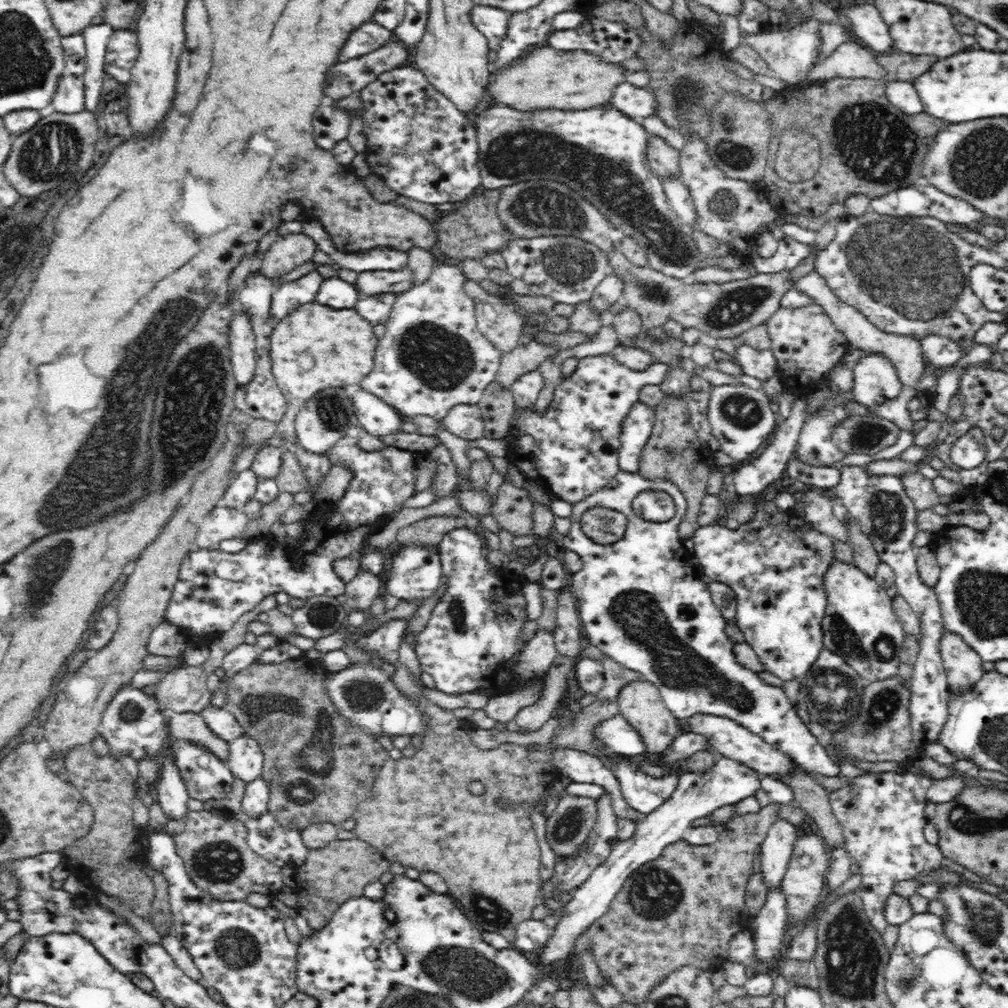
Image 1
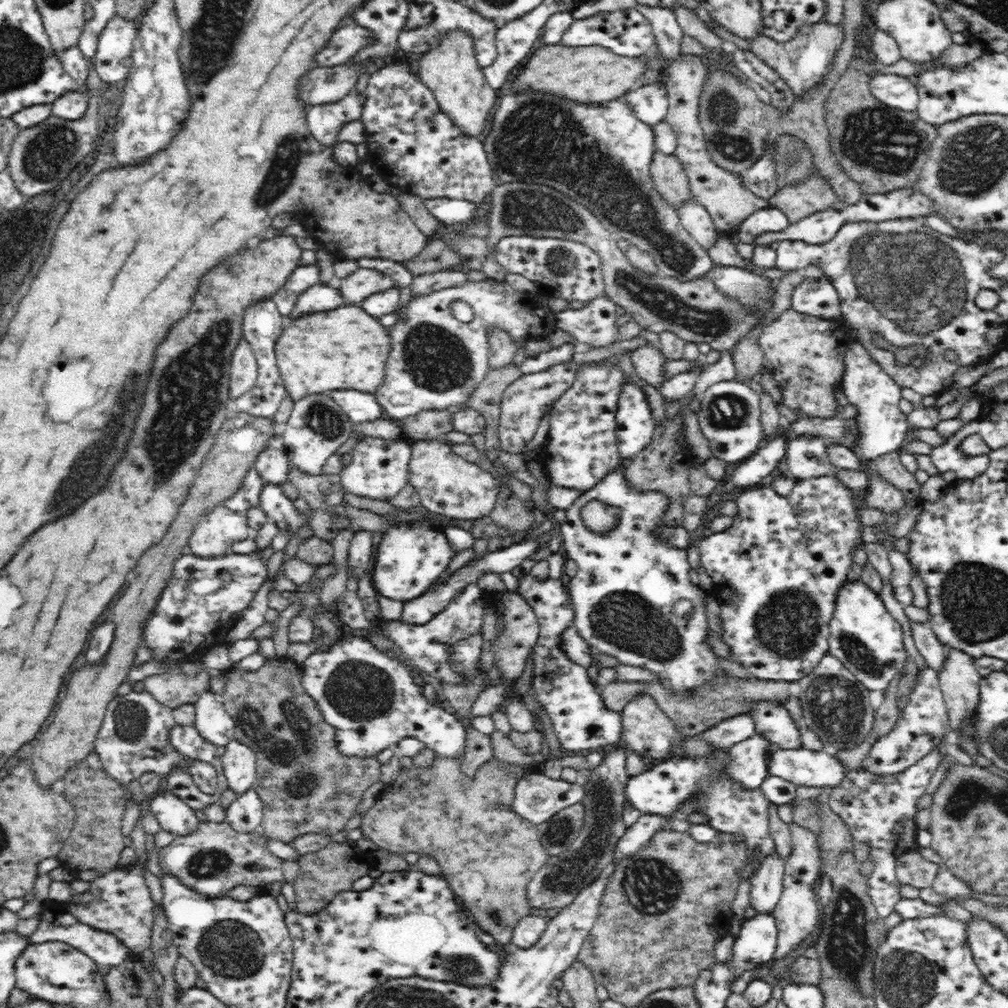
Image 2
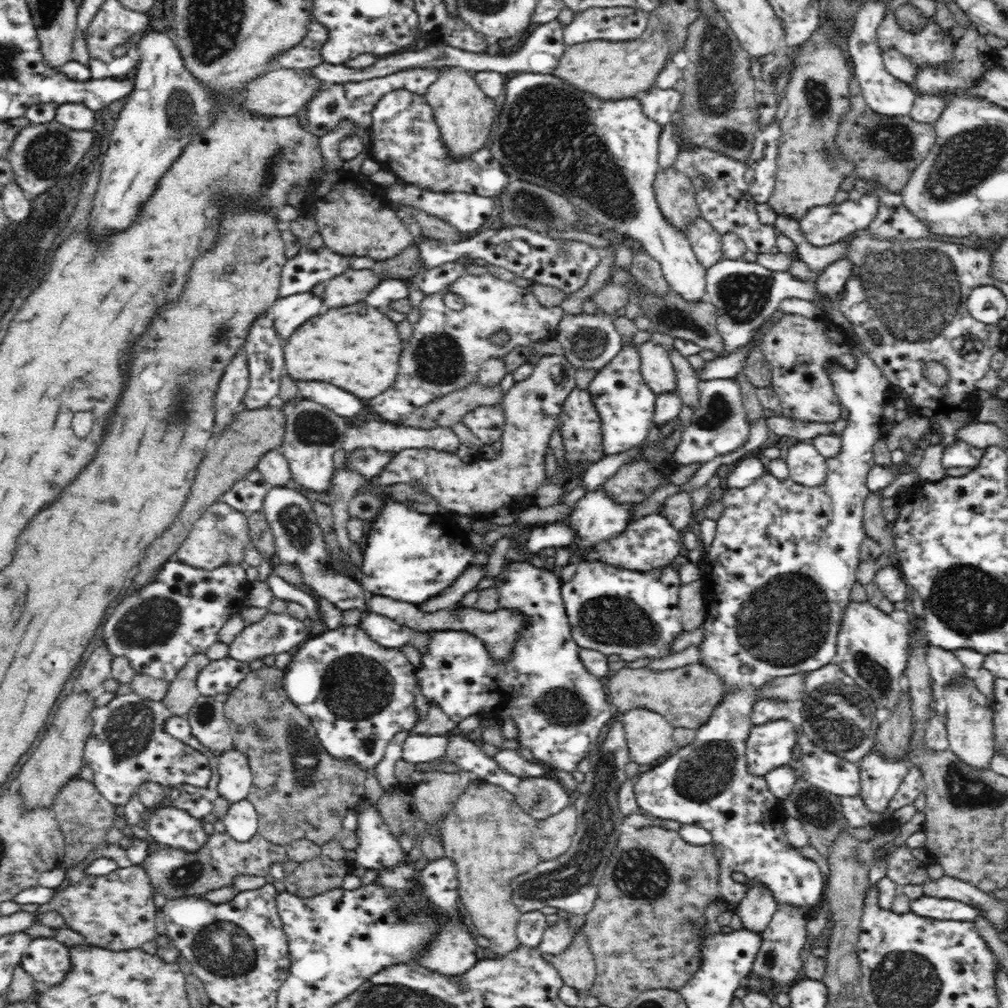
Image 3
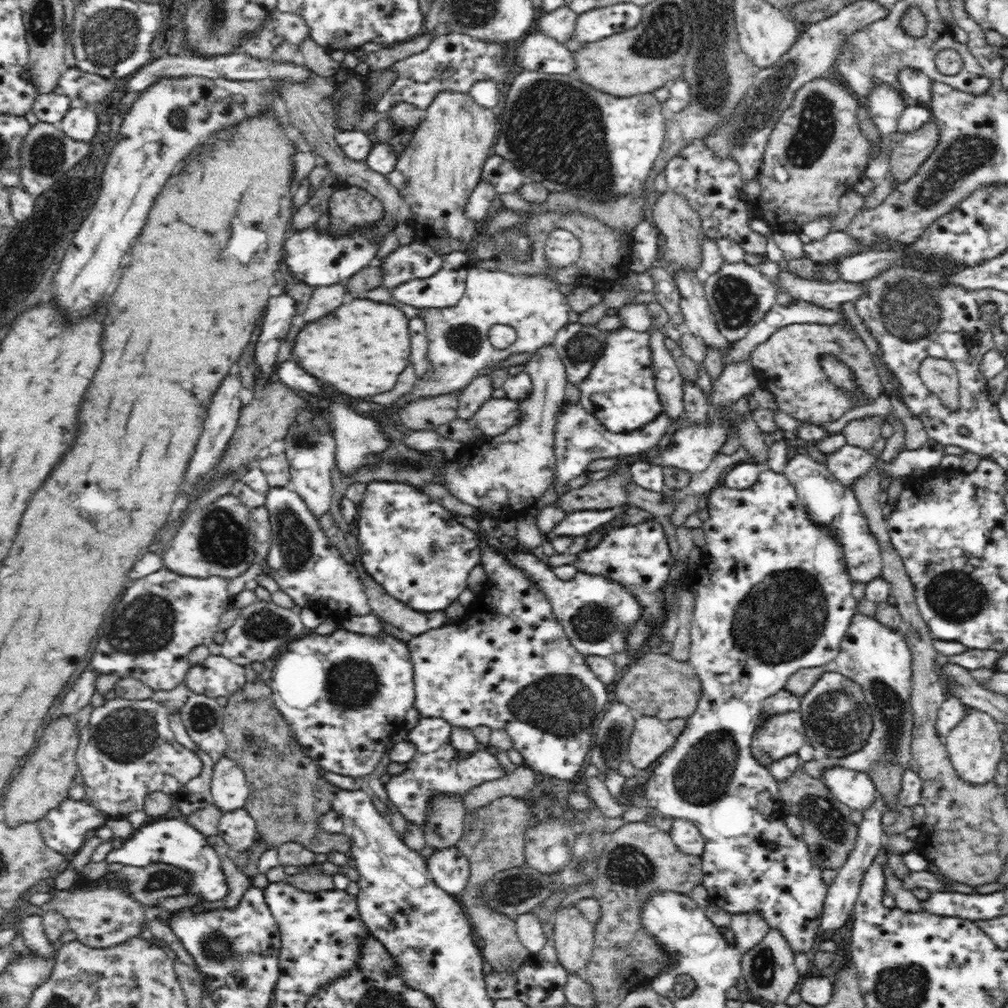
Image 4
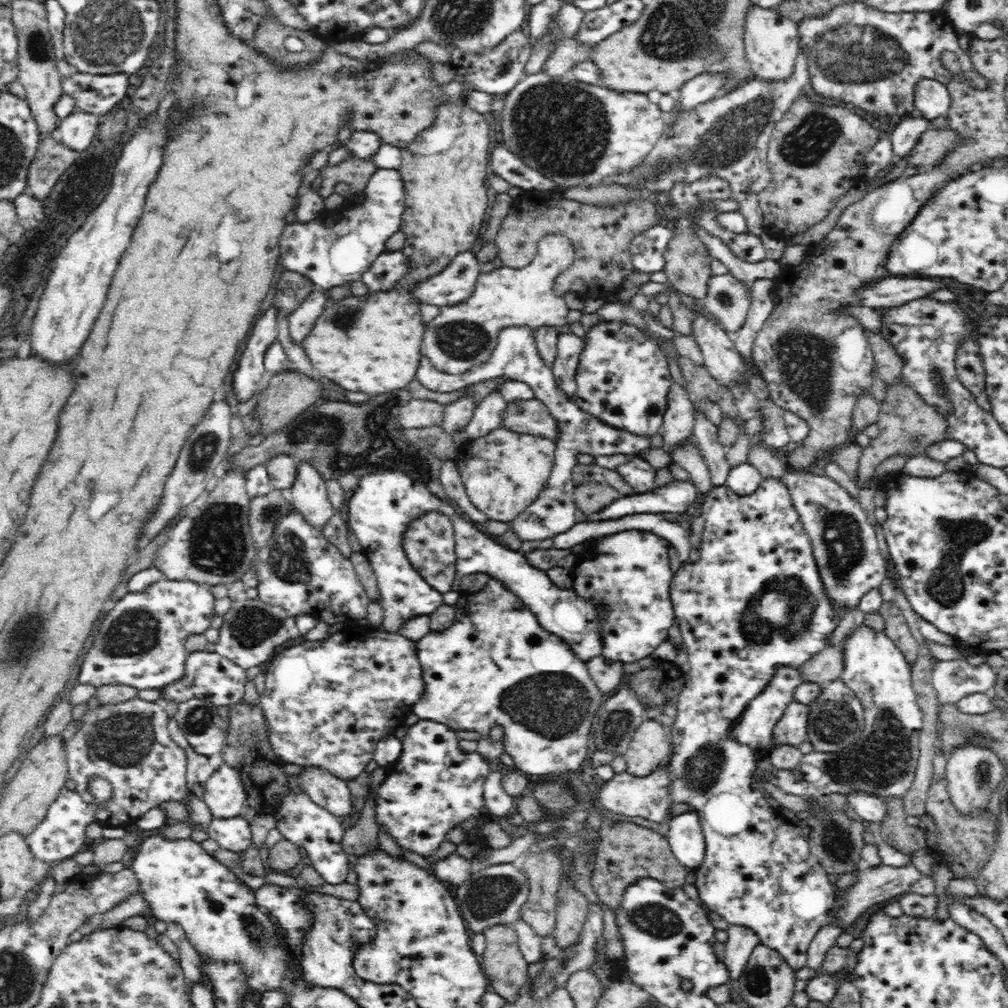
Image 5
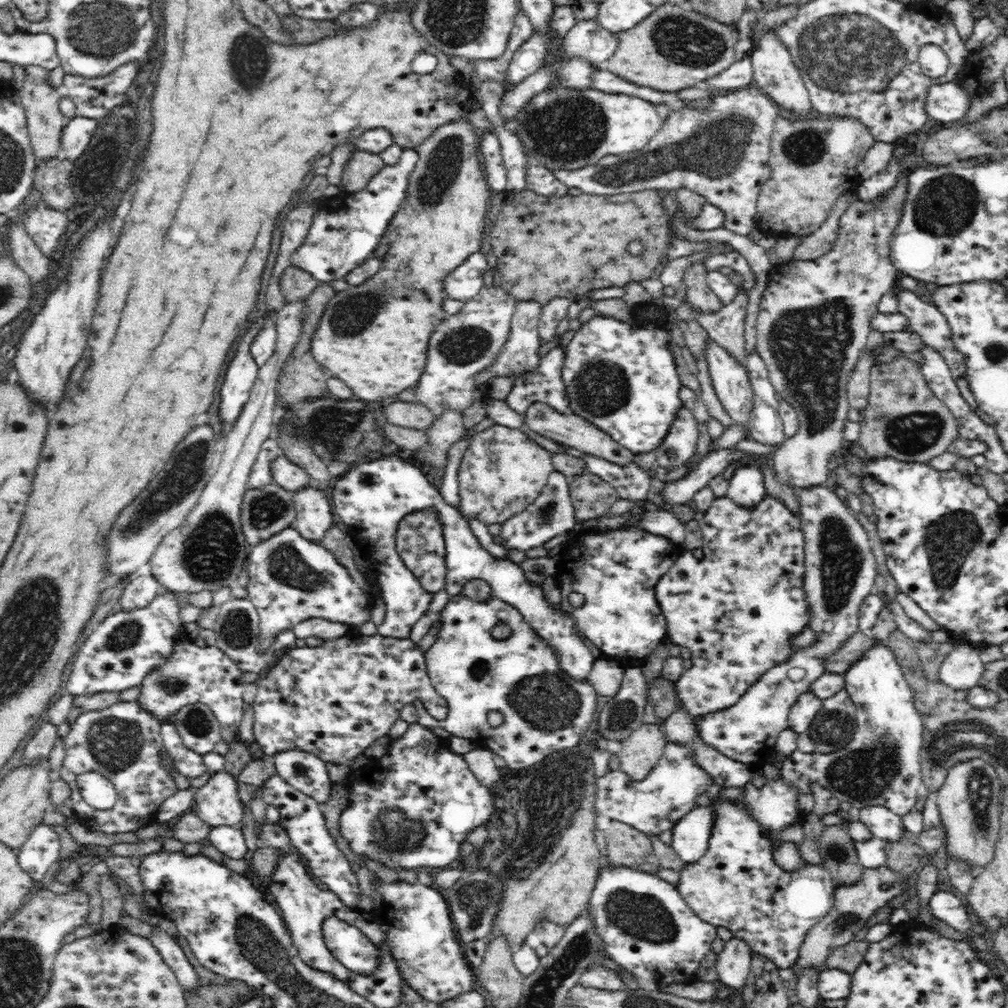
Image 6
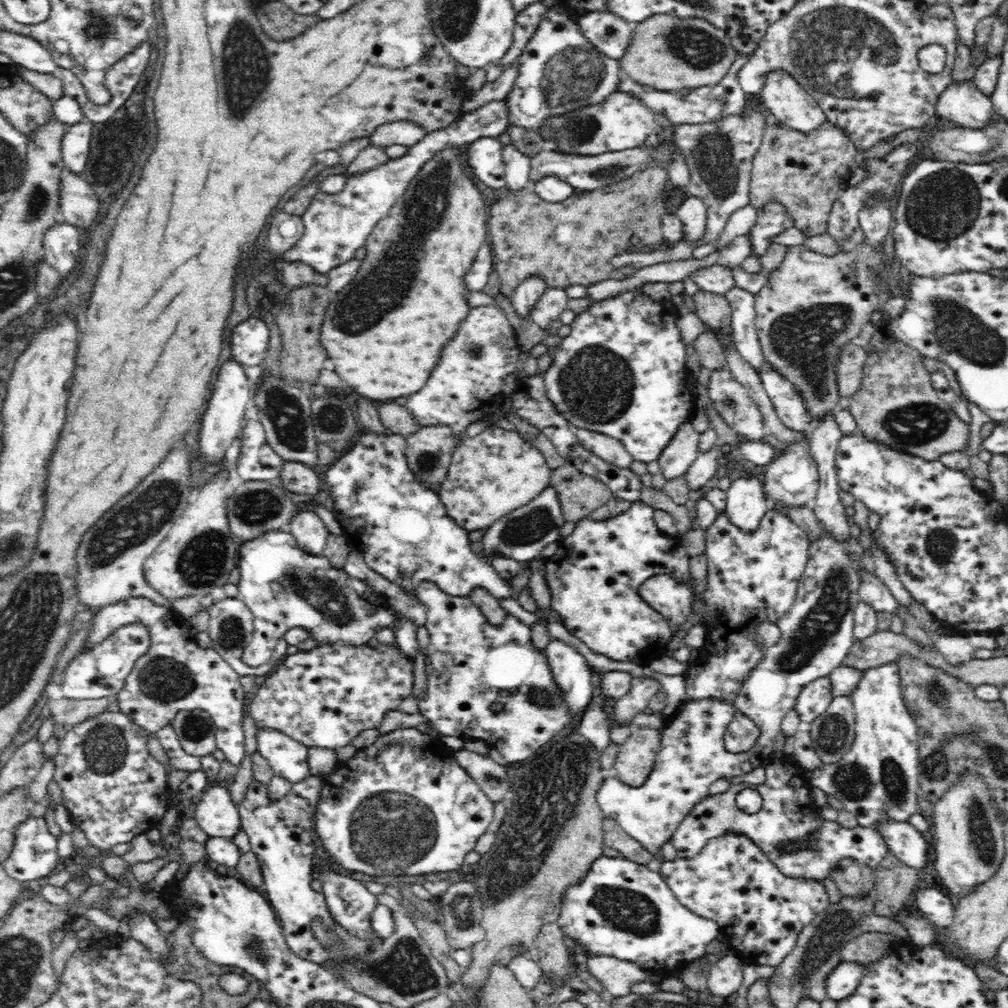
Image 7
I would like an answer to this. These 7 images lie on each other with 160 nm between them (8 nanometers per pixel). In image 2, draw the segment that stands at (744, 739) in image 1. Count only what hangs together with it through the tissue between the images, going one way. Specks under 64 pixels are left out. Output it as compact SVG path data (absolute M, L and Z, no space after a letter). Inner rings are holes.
M800 747L799 749L780 749L777 748L771 753L768 761L769 775L775 775L788 780L799 786L815 786L818 788L834 788L842 783L848 776L844 765L836 755L830 755L822 750L811 751Z

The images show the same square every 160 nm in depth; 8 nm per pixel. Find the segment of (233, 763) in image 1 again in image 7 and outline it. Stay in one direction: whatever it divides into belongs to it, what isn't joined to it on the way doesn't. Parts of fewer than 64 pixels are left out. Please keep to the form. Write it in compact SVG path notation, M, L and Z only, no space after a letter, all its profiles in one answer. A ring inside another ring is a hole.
M227 784L210 785L200 797L195 819L208 838L231 839L236 836L241 830L241 818Z

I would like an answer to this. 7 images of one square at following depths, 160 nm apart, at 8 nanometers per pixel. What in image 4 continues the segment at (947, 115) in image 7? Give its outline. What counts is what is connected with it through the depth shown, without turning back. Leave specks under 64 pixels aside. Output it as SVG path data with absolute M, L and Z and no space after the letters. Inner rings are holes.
M905 68L898 76L901 93L911 104L925 105L931 108L933 82L926 74Z

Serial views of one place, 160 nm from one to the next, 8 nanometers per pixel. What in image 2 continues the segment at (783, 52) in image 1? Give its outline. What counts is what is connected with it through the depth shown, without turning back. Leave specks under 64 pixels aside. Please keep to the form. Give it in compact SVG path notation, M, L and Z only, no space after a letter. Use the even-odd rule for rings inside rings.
M823 20L816 24L800 27L800 31L796 33L796 38L790 42L780 43L771 37L760 36L754 40L754 44L751 44L750 50L766 65L776 70L780 78L788 84L796 99L801 99L801 96L820 86L824 82L824 78L832 72L834 60L839 55L844 38L846 38L844 20L836 25Z

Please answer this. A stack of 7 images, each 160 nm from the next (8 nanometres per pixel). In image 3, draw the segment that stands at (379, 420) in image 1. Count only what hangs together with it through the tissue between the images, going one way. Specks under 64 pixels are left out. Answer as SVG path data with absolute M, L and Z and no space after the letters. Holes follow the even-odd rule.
M294 380L302 398L322 404L332 412L348 419L358 416L367 409L366 401L352 396L350 392L342 392L340 388L328 382L316 380Z

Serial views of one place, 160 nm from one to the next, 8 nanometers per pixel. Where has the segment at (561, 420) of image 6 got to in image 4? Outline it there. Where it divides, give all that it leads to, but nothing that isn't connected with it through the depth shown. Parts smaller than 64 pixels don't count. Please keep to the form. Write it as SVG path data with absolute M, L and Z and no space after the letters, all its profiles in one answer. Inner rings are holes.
M509 398L488 399L471 421L488 437L504 434L509 428L519 423L521 406L519 401Z

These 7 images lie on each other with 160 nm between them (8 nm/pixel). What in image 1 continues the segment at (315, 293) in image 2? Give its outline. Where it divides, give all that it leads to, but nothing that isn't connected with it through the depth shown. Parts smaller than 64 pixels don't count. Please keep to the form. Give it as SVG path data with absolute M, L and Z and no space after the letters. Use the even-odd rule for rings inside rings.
M336 276L323 279L313 302L336 310L350 309L354 308L356 302L360 300L358 296L361 295L352 283Z

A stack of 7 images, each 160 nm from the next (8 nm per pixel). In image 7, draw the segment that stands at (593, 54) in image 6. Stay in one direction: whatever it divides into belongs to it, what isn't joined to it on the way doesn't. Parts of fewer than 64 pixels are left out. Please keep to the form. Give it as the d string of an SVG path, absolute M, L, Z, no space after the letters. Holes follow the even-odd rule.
M606 11L588 12L579 16L582 35L606 57L620 61L633 40L636 25Z

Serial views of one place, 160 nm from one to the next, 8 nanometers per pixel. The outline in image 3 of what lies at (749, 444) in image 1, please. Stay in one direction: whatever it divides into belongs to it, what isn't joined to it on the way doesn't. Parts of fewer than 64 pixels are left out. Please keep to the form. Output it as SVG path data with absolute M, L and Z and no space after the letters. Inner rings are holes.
M735 378L700 381L699 389L701 397L699 398L698 406L693 409L690 425L683 428L680 442L678 442L678 446L674 448L672 456L673 460L677 463L686 466L694 463L700 466L701 464L714 460L716 456L734 452L736 448L740 448L740 446L748 440L748 432L750 432L750 426L748 426L747 421L747 411L744 410L741 388Z

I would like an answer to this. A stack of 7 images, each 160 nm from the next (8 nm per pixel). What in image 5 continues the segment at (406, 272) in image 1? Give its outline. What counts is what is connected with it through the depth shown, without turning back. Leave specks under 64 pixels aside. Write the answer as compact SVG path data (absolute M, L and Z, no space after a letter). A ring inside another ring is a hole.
M314 291L296 310L292 310L288 314L289 335L295 344L300 345L304 338L308 336L329 301L330 299L326 297L325 291Z

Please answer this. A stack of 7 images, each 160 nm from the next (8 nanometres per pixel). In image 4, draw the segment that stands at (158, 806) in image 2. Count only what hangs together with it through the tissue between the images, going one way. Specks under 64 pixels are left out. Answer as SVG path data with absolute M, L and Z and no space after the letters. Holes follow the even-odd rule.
M158 820L150 826L138 829L118 850L112 849L106 862L120 862L126 866L145 867L152 863L168 863L187 871L191 875L191 884L184 890L188 897L200 897L204 902L218 902L229 892L226 875L220 866L220 858L214 848L208 846L206 835L198 832L194 827L182 820Z

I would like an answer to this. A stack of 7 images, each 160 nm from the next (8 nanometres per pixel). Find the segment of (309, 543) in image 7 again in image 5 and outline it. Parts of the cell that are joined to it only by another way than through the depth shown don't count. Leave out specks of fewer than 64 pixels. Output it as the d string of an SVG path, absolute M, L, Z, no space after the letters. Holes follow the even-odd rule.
M298 461L297 479L292 491L292 507L311 526L322 528L334 516L323 476L306 461Z

